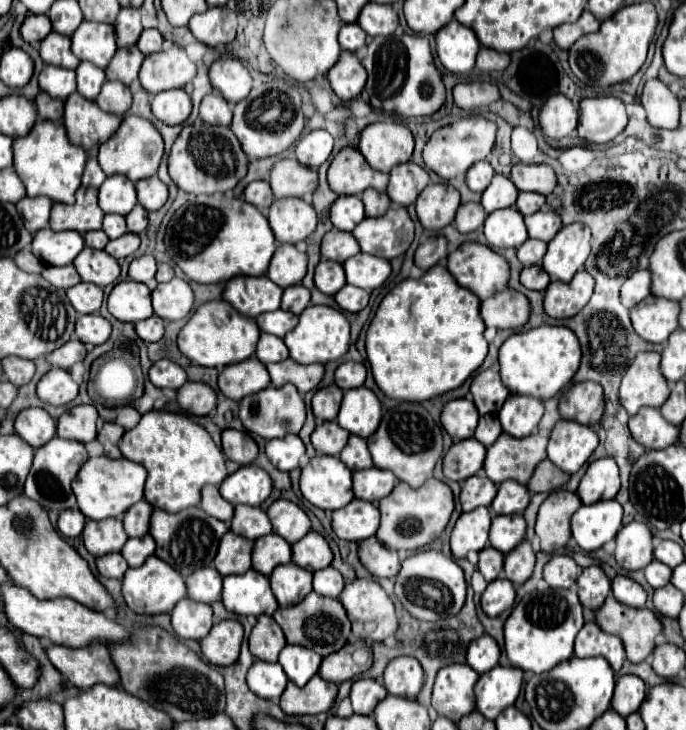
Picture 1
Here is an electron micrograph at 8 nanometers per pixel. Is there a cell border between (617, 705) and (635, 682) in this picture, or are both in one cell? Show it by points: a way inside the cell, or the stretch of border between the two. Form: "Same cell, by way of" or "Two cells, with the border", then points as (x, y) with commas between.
Same cell, by way of (622, 691)

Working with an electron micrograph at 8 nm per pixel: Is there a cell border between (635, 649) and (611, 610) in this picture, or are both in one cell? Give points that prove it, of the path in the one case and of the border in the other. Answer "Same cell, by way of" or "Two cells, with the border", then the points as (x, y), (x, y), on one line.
Same cell, by way of (631, 629)

